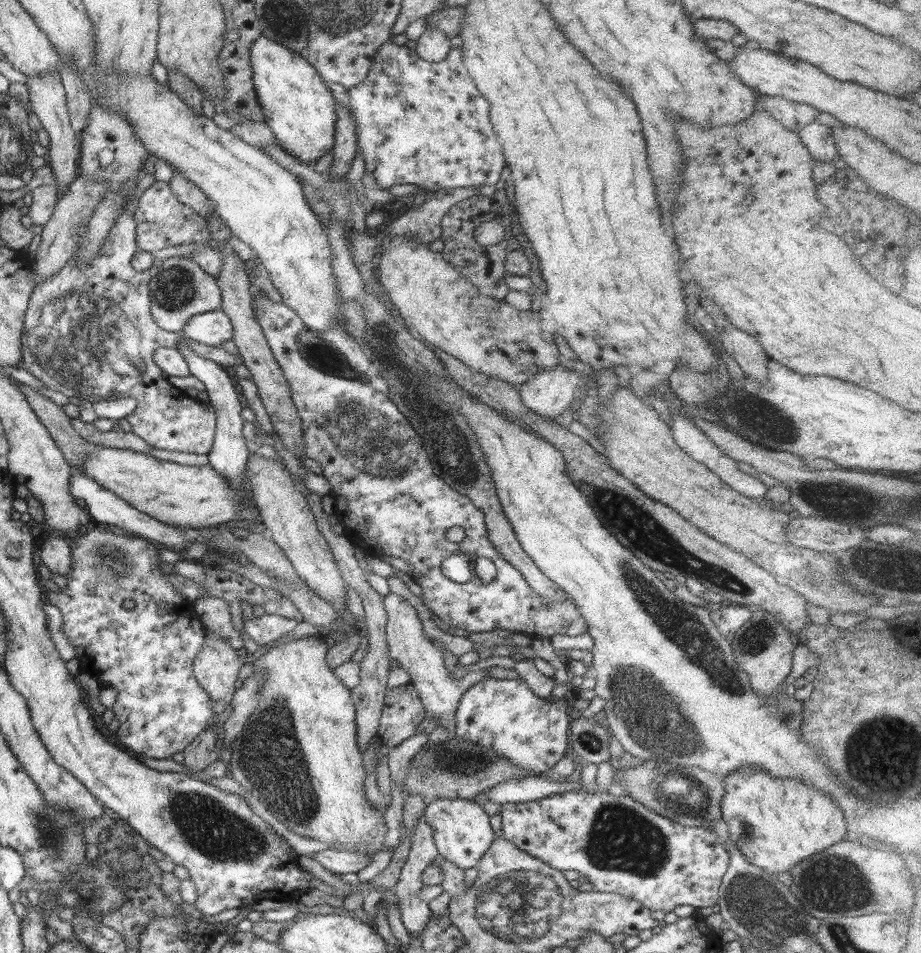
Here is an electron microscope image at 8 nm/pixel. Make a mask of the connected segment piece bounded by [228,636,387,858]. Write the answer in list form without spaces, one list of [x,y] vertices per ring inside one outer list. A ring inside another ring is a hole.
[[[309,636],[309,637],[302,637],[301,639],[296,639],[294,641],[289,641],[288,643],[282,643],[282,645],[278,645],[278,647],[272,647],[272,649],[268,649],[262,657],[260,657],[258,660],[254,661],[254,675],[258,675],[259,677],[262,677],[265,682],[263,682],[262,688],[261,688],[261,695],[260,695],[260,702],[259,705],[256,707],[256,710],[254,711],[254,714],[250,716],[250,718],[246,721],[246,724],[244,725],[243,731],[240,733],[240,735],[234,740],[233,745],[231,746],[232,750],[234,751],[232,753],[232,759],[228,764],[228,773],[229,775],[234,778],[236,782],[238,782],[242,788],[244,788],[248,792],[252,792],[254,796],[256,796],[256,799],[258,801],[262,800],[262,803],[272,813],[272,816],[278,820],[278,822],[281,822],[290,830],[290,832],[294,832],[294,834],[298,834],[298,836],[307,836],[308,838],[314,838],[316,840],[320,840],[320,842],[326,842],[326,844],[334,844],[334,849],[340,849],[340,850],[347,850],[348,852],[359,852],[359,854],[363,854],[364,856],[370,856],[371,858],[374,858],[380,850],[383,850],[385,848],[384,841],[386,840],[387,835],[387,828],[386,828],[386,818],[382,812],[378,812],[368,800],[366,800],[366,795],[364,794],[364,780],[367,776],[367,771],[365,770],[365,767],[363,766],[363,756],[360,754],[360,750],[358,750],[358,741],[356,740],[357,736],[357,726],[355,721],[355,706],[351,699],[351,690],[348,690],[336,677],[333,673],[334,669],[330,669],[328,665],[326,665],[326,653],[329,649],[329,644],[326,639],[322,639],[319,636]]]

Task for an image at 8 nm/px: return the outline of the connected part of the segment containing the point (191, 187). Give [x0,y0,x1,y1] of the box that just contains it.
[169,170,215,218]

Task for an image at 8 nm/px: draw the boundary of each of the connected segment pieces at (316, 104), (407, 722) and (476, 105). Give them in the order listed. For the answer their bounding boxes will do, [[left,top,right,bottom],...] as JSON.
[[250,35,336,166],[376,683,426,749],[348,40,507,191]]

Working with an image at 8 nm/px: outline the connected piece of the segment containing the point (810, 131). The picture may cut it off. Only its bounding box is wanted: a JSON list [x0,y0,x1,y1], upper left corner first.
[798,121,839,162]

